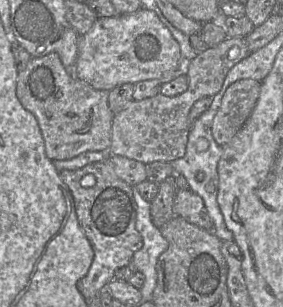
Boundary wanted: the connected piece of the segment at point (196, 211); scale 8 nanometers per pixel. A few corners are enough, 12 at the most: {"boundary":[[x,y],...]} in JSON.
{"boundary":[[190,189],[176,191],[173,213],[213,230],[203,199]]}

